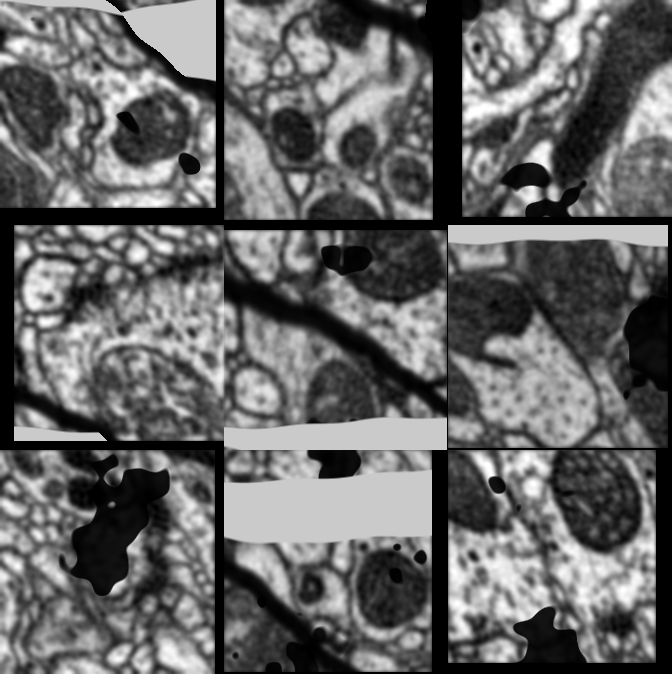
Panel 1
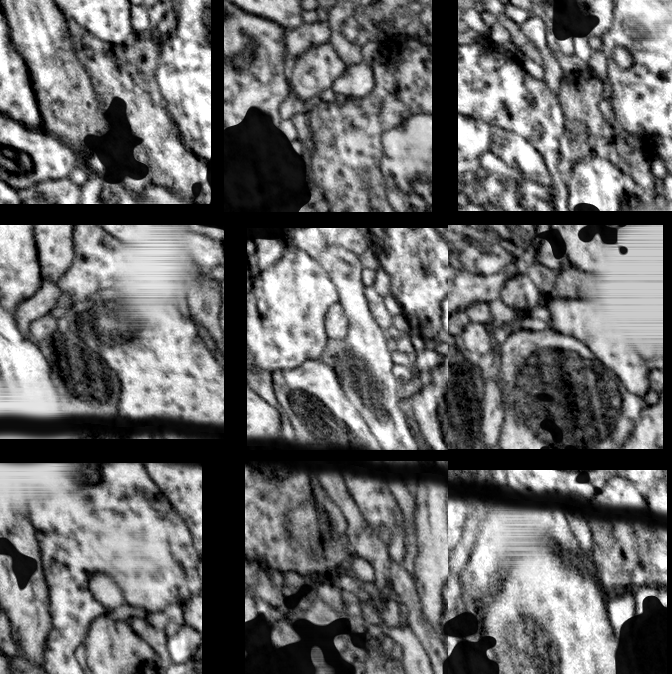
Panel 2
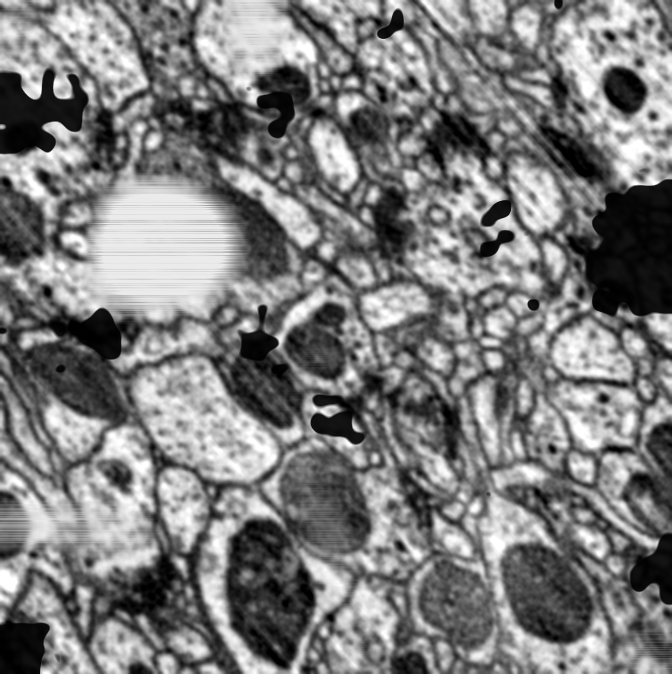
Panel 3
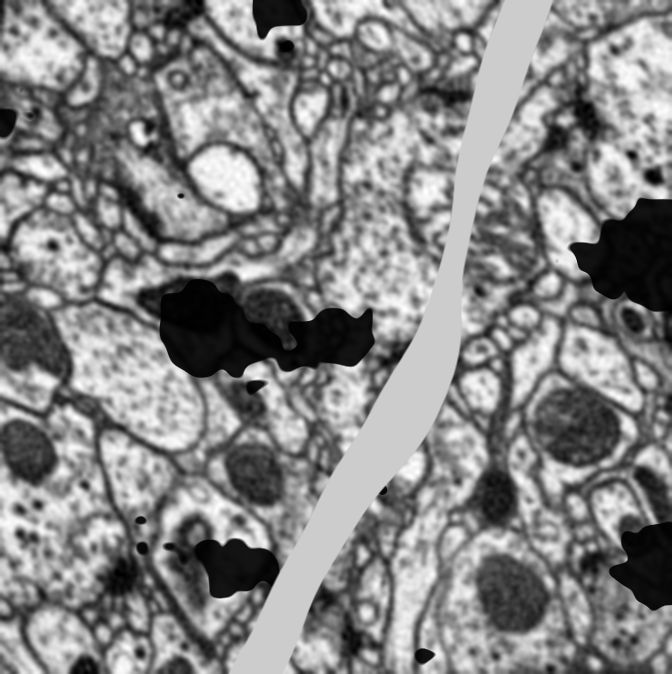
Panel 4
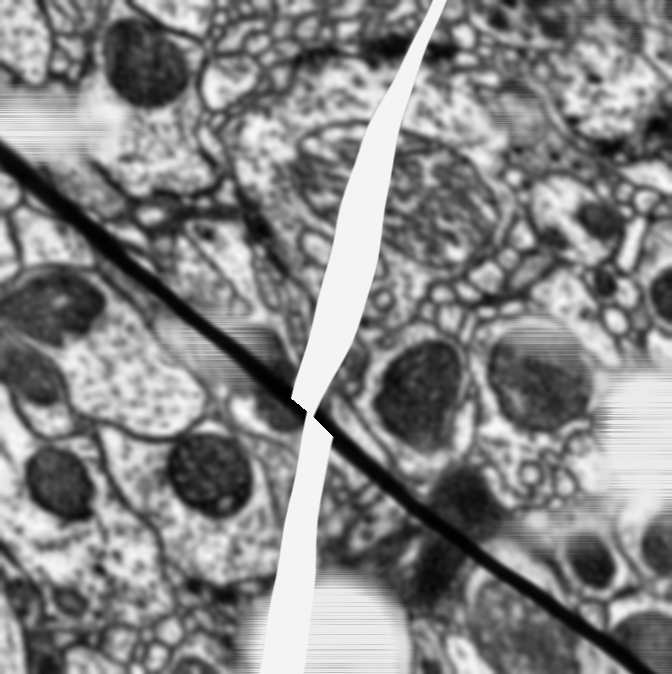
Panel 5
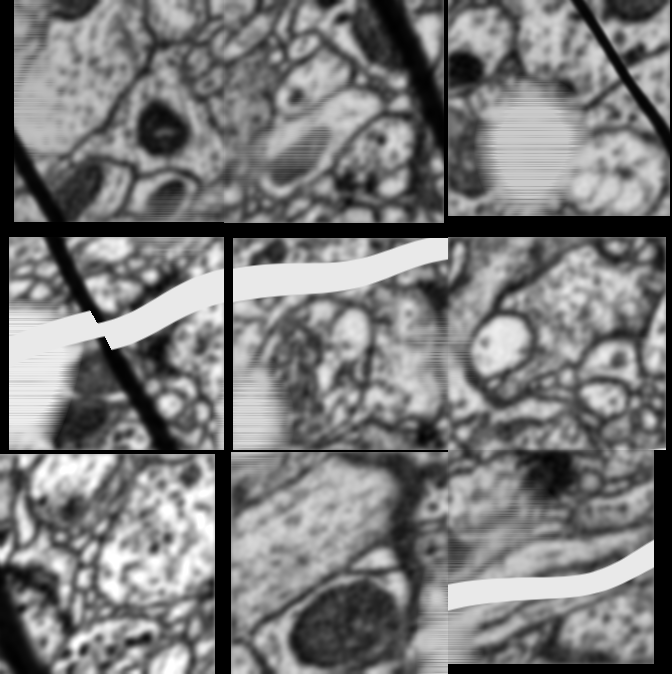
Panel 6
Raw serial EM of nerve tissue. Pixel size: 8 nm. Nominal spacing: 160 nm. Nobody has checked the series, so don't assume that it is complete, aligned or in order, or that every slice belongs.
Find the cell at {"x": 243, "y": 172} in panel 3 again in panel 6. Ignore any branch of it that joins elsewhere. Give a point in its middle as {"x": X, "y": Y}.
{"x": 502, "y": 344}

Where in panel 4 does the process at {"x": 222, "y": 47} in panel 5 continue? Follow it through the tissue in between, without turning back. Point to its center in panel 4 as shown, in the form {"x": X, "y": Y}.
{"x": 271, "y": 88}

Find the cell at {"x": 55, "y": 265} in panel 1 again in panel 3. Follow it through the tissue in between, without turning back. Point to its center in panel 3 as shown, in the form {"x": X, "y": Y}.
{"x": 336, "y": 160}

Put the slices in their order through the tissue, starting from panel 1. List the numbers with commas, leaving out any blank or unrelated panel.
1, 5, 2, 6, 4, 3

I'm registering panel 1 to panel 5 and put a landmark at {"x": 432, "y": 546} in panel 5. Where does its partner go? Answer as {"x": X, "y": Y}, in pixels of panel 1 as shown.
{"x": 588, "y": 107}

